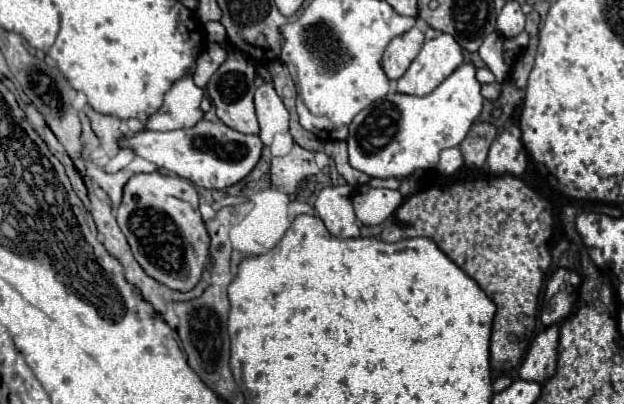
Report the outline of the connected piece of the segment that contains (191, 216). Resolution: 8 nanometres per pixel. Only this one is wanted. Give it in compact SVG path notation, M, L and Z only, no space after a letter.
M158 170L134 174L124 186L122 204L118 206L118 226L146 274L168 288L192 290L202 270L210 264L210 238L198 212L198 192L180 176L166 176Z

